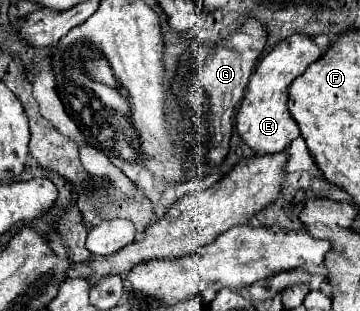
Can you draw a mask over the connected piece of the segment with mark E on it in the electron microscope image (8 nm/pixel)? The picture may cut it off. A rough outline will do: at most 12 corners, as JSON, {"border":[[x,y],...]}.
{"border":[[308,36],[276,44],[234,116],[258,154],[300,136],[288,86],[322,56]]}

